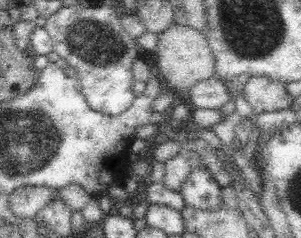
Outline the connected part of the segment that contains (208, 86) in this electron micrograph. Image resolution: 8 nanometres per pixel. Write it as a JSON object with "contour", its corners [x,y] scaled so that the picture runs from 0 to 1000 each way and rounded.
{"contour":[[[721,315],[648,353],[628,374],[628,416],[618,424],[638,454],[698,454],[721,462],[764,420],[764,391],[741,336]]]}

